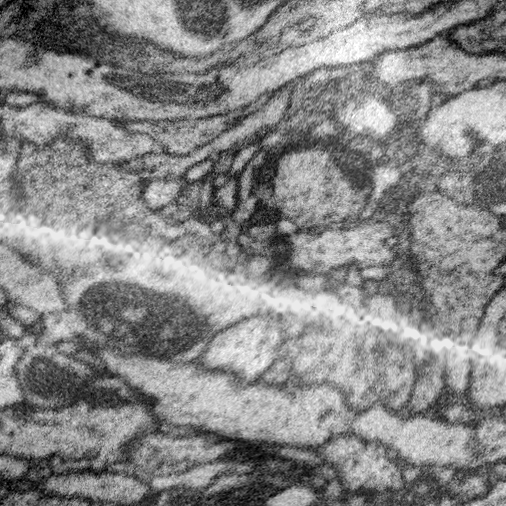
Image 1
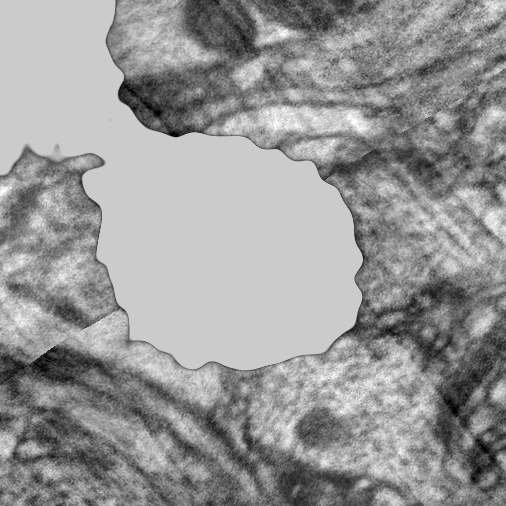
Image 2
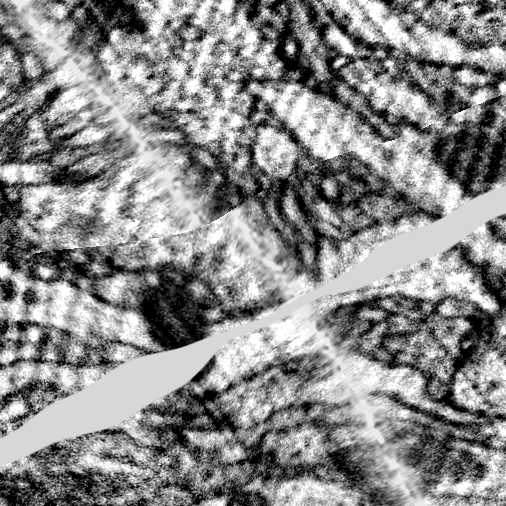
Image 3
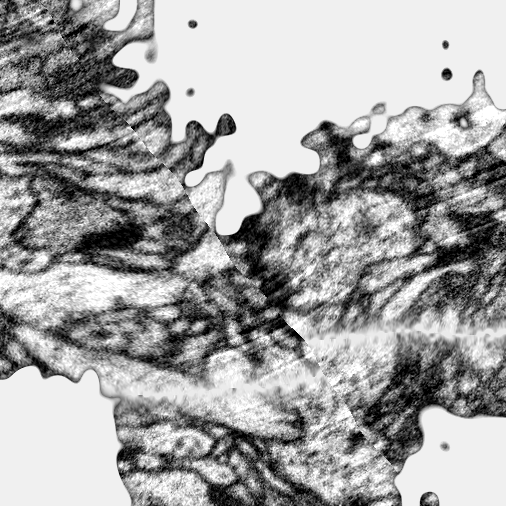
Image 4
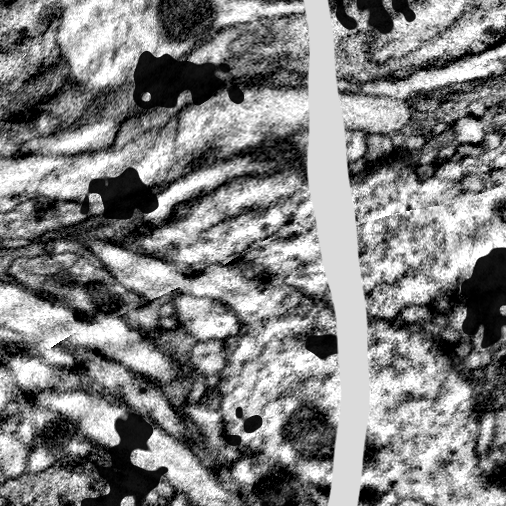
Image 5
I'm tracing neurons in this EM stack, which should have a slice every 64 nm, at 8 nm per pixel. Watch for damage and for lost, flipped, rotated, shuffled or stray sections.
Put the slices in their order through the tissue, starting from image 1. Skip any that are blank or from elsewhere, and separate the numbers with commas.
1, 4, 3, 2, 5

